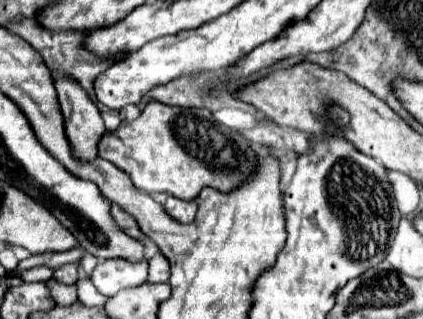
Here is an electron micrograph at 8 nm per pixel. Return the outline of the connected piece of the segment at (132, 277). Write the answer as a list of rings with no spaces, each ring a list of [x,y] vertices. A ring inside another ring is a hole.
[[[127,259],[101,261],[91,273],[91,281],[101,295],[113,297],[121,289],[143,285],[147,281],[147,259],[137,263]]]

